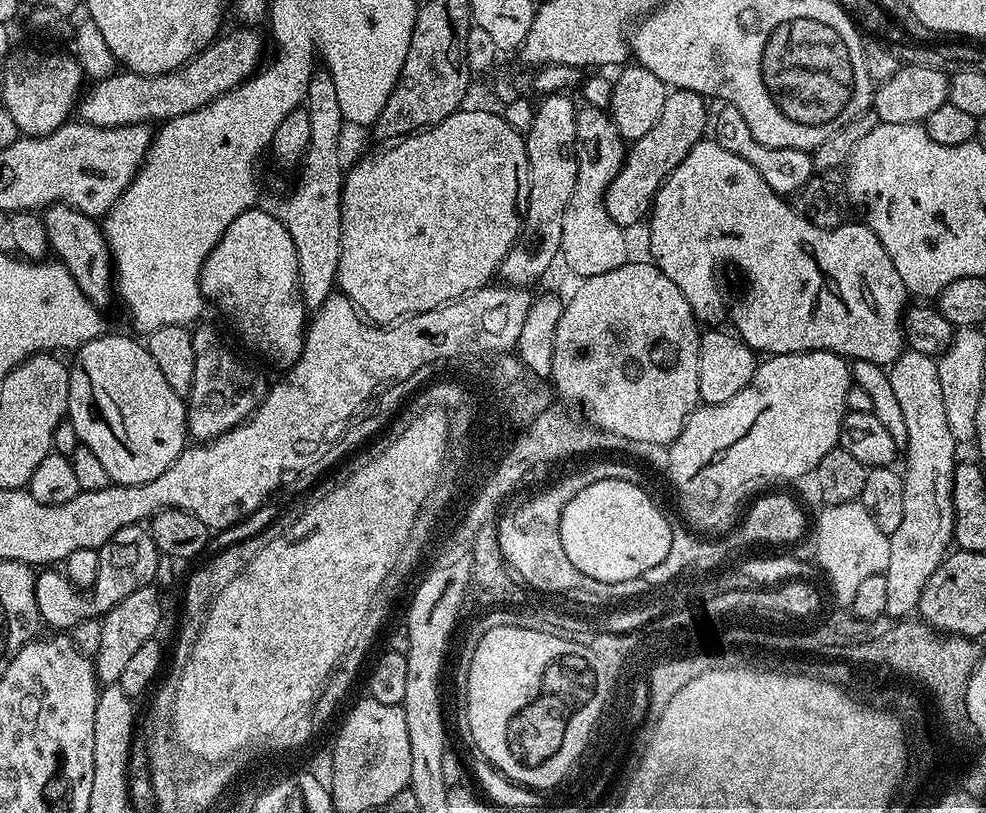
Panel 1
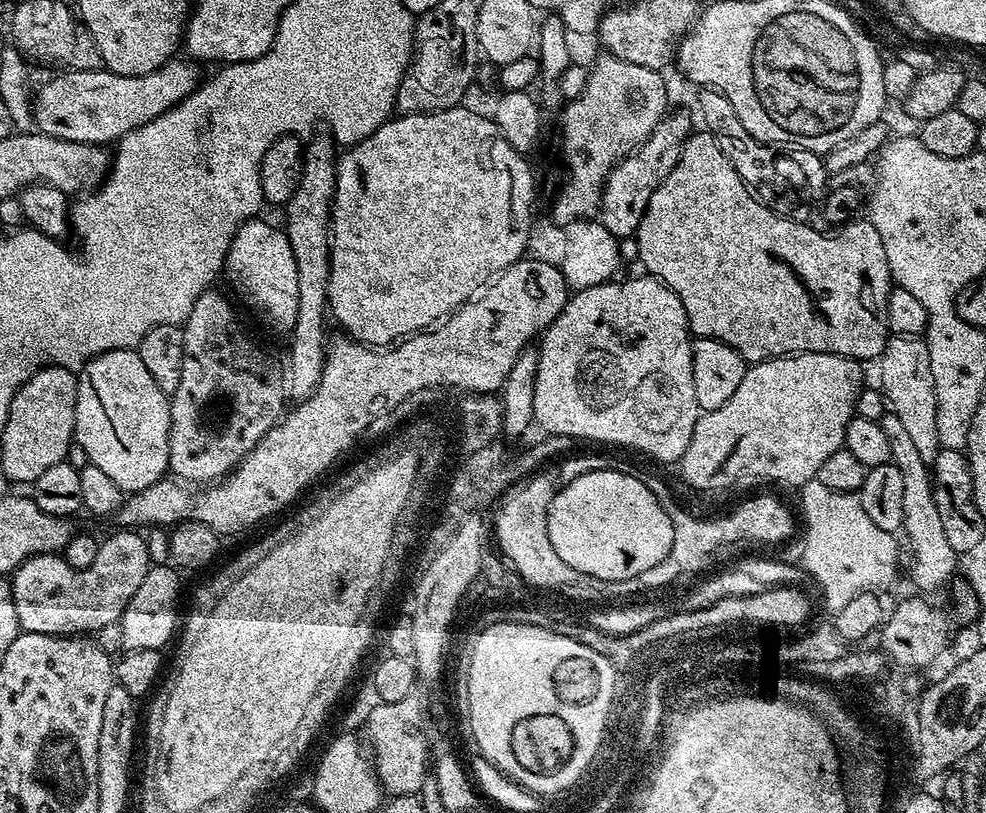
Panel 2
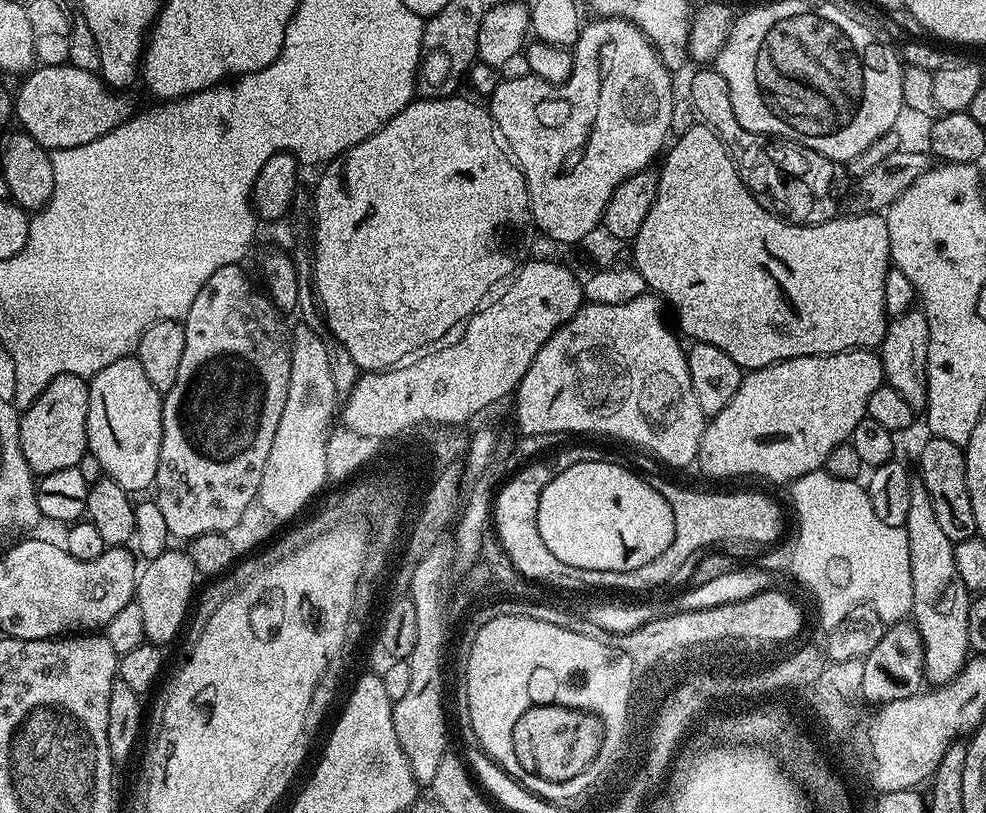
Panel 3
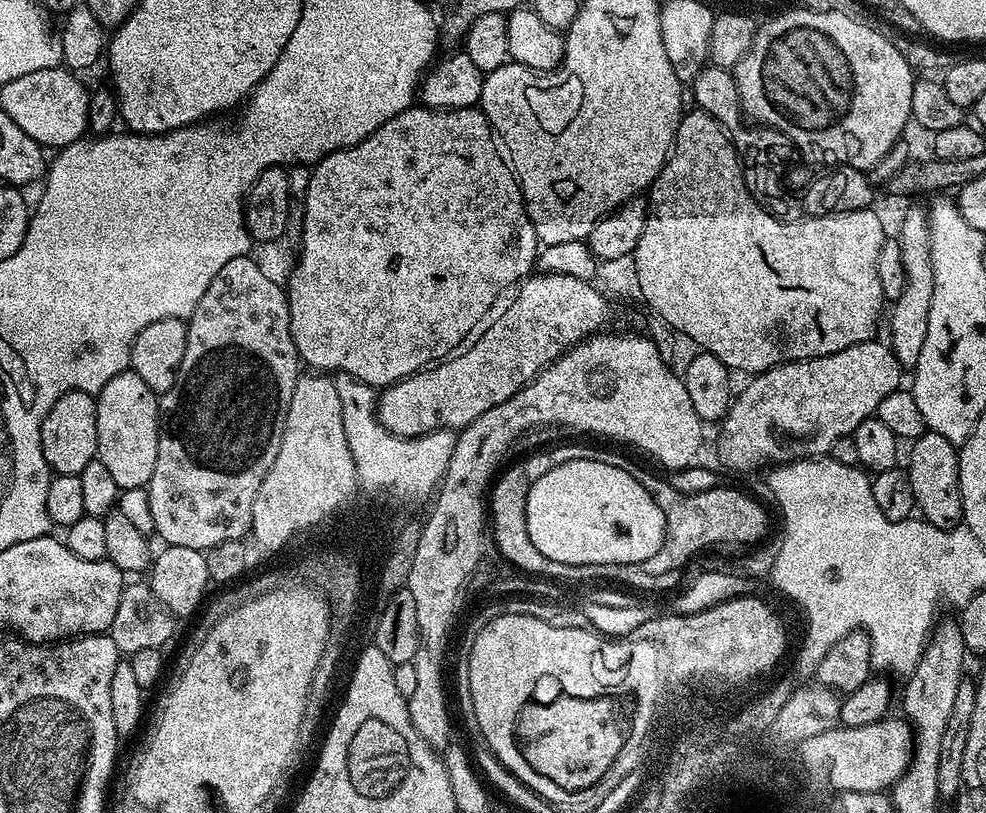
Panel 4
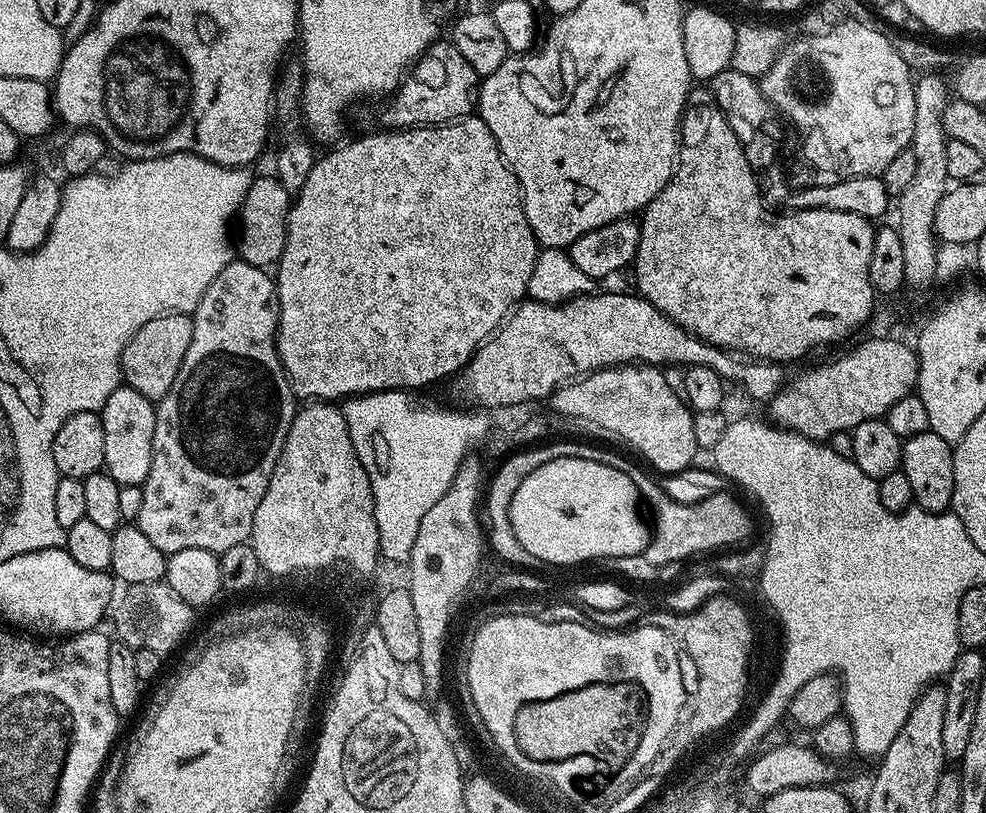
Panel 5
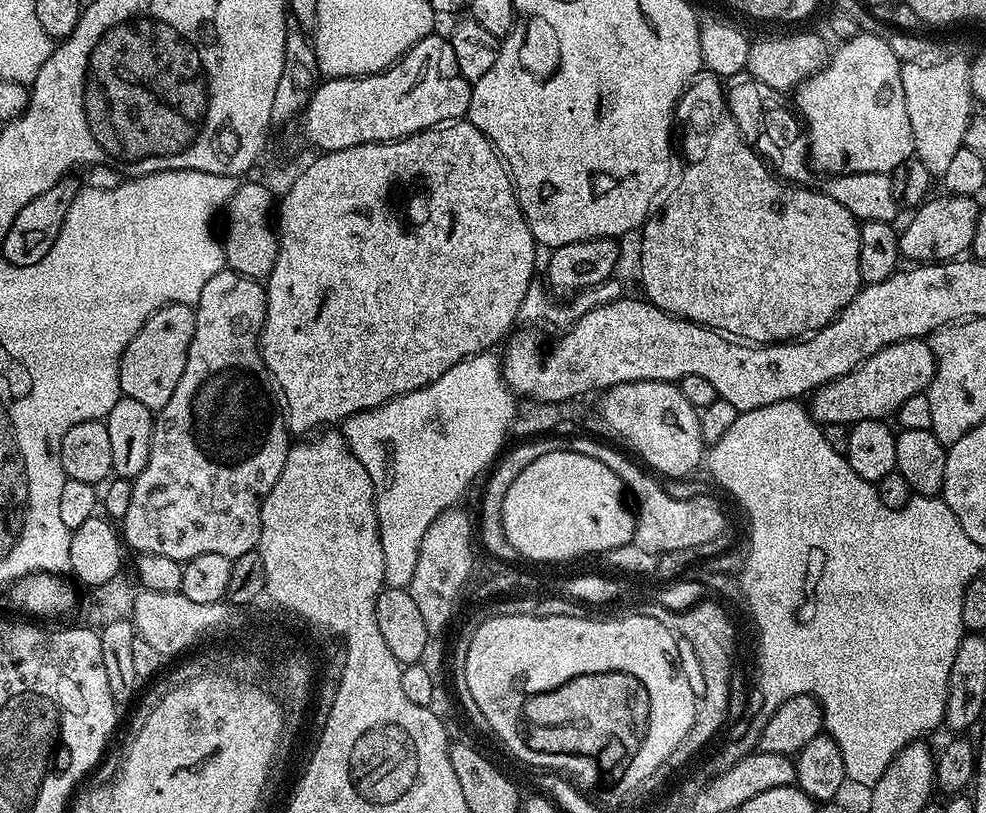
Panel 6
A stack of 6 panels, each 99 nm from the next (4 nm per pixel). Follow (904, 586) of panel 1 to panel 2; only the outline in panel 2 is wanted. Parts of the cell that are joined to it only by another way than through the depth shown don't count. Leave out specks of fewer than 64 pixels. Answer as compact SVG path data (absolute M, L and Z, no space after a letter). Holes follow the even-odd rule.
M889 335L888 345L878 357L880 381L878 387L884 393L887 407L904 423L914 447L922 458L935 461L941 446L938 442L938 398L934 394L934 374L930 374L928 345L920 336Z

